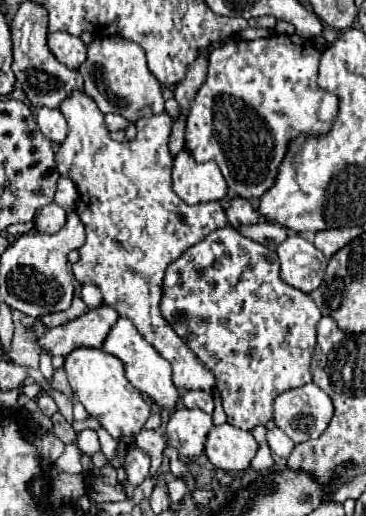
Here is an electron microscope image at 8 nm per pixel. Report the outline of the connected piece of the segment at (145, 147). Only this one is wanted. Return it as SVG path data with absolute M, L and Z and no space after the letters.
M72 92L60 110L70 130L56 154L56 168L76 184L80 192L76 214L86 226L86 242L78 248L80 260L74 264L74 278L80 284L98 286L104 304L132 320L144 340L172 364L176 388L204 390L214 396L216 376L168 326L160 314L160 298L166 266L212 230L226 226L220 202L190 206L174 194L170 178L174 158L168 150L172 118L166 112L140 118L136 122L138 136L130 142L116 142L104 126L104 114L84 92Z

